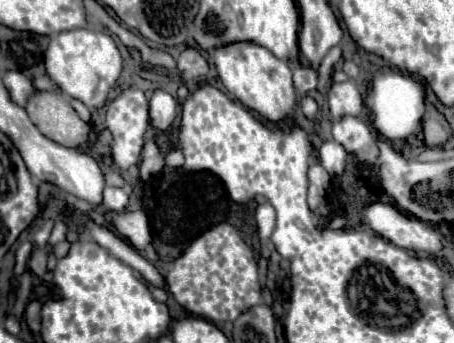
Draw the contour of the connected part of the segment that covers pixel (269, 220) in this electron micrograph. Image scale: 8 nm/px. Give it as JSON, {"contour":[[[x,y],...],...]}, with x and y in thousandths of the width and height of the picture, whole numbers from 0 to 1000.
{"contour":[[[593,589],[570,595],[570,606],[562,618],[562,641],[566,641],[566,665],[570,665],[570,700],[597,694],[601,665],[606,665],[606,612]]]}

